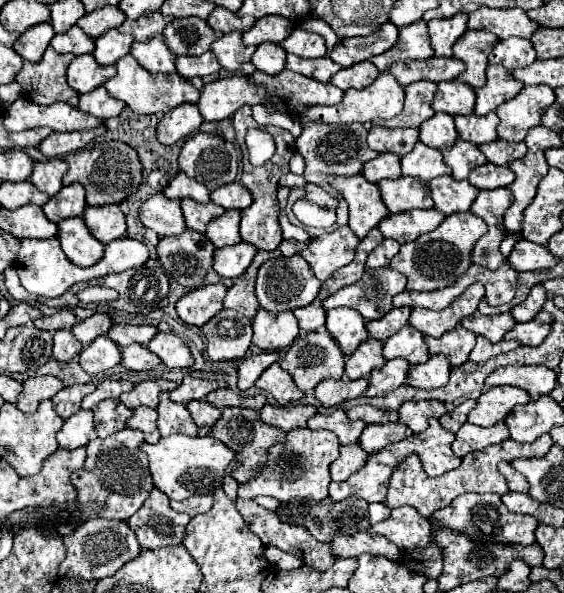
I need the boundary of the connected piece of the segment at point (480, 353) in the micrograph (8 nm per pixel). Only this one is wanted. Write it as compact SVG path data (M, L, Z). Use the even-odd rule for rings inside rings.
M477 336L477 344L475 344L475 348L473 348L473 352L469 354L469 360L473 360L473 362L483 362L483 360L489 360L489 358L495 358L495 356L499 356L499 354L503 354L503 352L509 352L509 350L515 350L519 344L517 342L513 342L513 340L501 340L501 342L497 342L497 344L493 344L493 342L489 342L485 336Z

